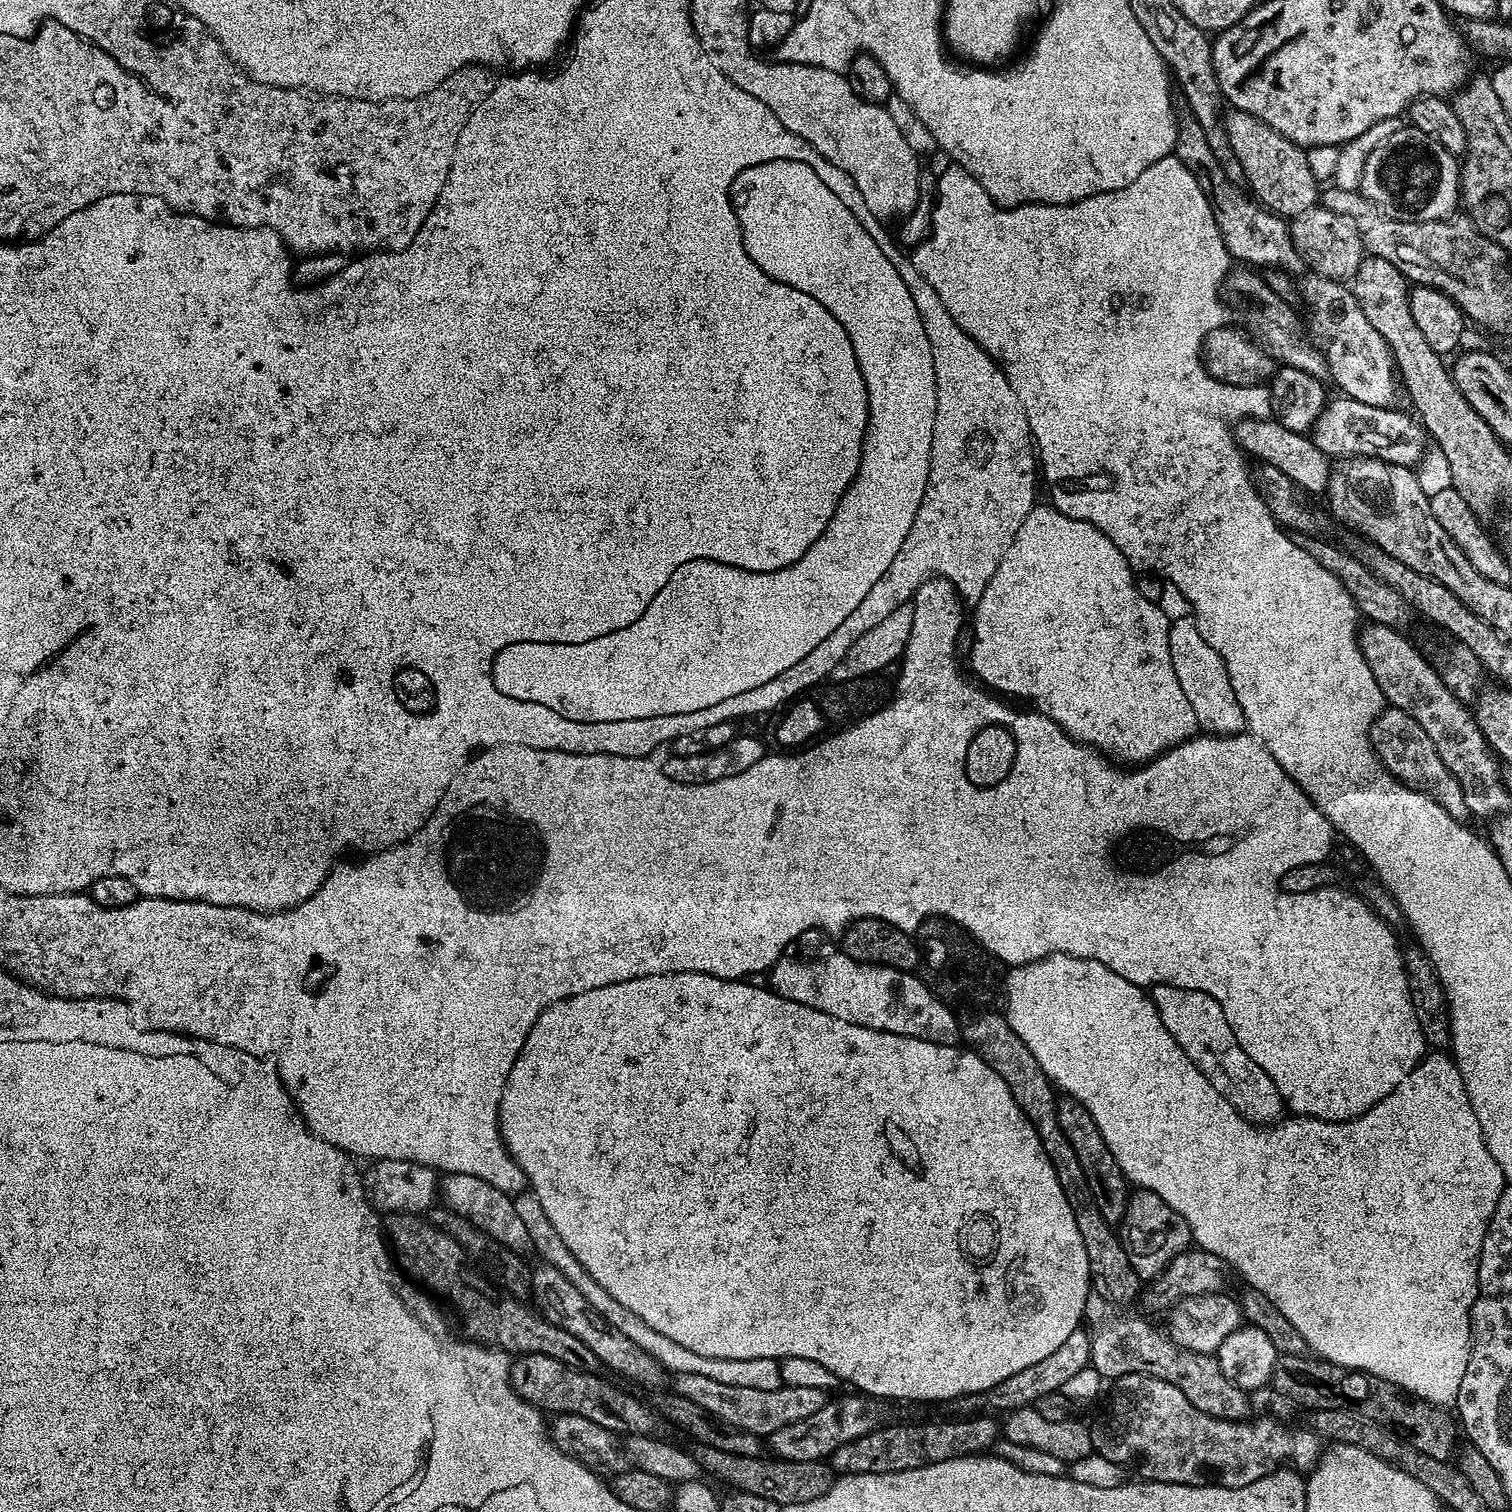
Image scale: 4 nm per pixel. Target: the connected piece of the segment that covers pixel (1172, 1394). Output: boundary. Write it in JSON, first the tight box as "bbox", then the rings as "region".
{"bbox":[1091,1375,1322,1488],"region":[[[1124,1375],[1117,1377],[1113,1384],[1108,1410],[1091,1427],[1093,1451],[1121,1466],[1134,1464],[1143,1479],[1162,1484],[1217,1484],[1241,1488],[1250,1486],[1250,1482],[1258,1482],[1258,1478],[1266,1478],[1287,1464],[1297,1470],[1311,1470],[1320,1463],[1322,1440],[1311,1427],[1291,1428],[1272,1416],[1260,1416],[1257,1420],[1223,1420],[1221,1416],[1211,1416],[1199,1410],[1173,1383],[1152,1375]]]}

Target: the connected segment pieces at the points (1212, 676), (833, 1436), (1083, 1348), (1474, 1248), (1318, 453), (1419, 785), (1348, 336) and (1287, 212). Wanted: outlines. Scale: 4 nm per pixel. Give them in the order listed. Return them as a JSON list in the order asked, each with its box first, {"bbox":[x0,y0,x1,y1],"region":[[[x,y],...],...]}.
[{"bbox":[1168,614,1247,735],"region":[[[1191,614],[1169,621],[1168,645],[1170,646],[1171,664],[1175,677],[1178,678],[1182,692],[1186,694],[1197,723],[1209,733],[1215,735],[1236,735],[1245,729],[1247,720],[1238,705],[1237,695],[1230,685],[1229,672],[1220,652],[1212,646],[1198,631],[1197,620]]]},{"bbox":[770,1394,881,1462],"region":[[[851,1394],[829,1399],[828,1403],[818,1410],[818,1414],[810,1414],[810,1418],[802,1418],[798,1422],[790,1422],[782,1426],[782,1430],[774,1430],[770,1438],[770,1448],[782,1460],[794,1462],[810,1462],[811,1460],[827,1461],[838,1446],[846,1446],[846,1442],[854,1442],[854,1438],[862,1438],[870,1434],[881,1423],[880,1412],[876,1409],[877,1401],[863,1394]]]},{"bbox":[966,1327,1092,1414],"region":[[[1083,1327],[1076,1328],[1054,1354],[1049,1354],[1047,1358],[1042,1358],[1034,1366],[1026,1366],[1018,1374],[1011,1378],[1006,1378],[1006,1382],[998,1382],[998,1386],[991,1388],[989,1392],[979,1392],[977,1396],[967,1397],[966,1404],[976,1408],[972,1410],[992,1410],[988,1408],[997,1408],[1001,1414],[1007,1414],[1017,1408],[1031,1408],[1039,1405],[1039,1400],[1044,1400],[1047,1396],[1052,1396],[1055,1392],[1059,1393],[1066,1386],[1066,1382],[1078,1370],[1089,1367],[1092,1362],[1092,1337]]]},{"bbox":[1006,952,1506,1406],"region":[[[1055,952],[1044,960],[1035,960],[1031,966],[1022,966],[1022,970],[1011,979],[1010,990],[1007,992],[1006,1001],[1008,1001],[1006,1017],[1014,1032],[1020,1035],[1022,1042],[1029,1047],[1030,1052],[1034,1054],[1034,1058],[1041,1064],[1041,1070],[1045,1072],[1051,1083],[1055,1085],[1060,1092],[1062,1090],[1064,1094],[1071,1094],[1075,1099],[1080,1101],[1085,1109],[1087,1109],[1089,1115],[1091,1115],[1094,1122],[1097,1123],[1102,1138],[1109,1144],[1109,1148],[1113,1152],[1118,1166],[1124,1172],[1125,1179],[1133,1185],[1136,1183],[1136,1186],[1139,1186],[1147,1192],[1157,1192],[1162,1198],[1162,1202],[1166,1202],[1174,1210],[1178,1210],[1178,1214],[1182,1214],[1182,1218],[1186,1218],[1186,1222],[1192,1231],[1193,1241],[1195,1241],[1199,1248],[1202,1251],[1209,1251],[1210,1254],[1220,1255],[1229,1266],[1235,1269],[1237,1273],[1240,1271],[1241,1274],[1252,1283],[1249,1285],[1251,1285],[1255,1291],[1266,1294],[1266,1298],[1270,1298],[1270,1302],[1274,1302],[1274,1306],[1278,1306],[1278,1310],[1282,1310],[1282,1314],[1286,1314],[1286,1318],[1290,1318],[1290,1322],[1294,1322],[1294,1326],[1304,1336],[1305,1345],[1307,1345],[1309,1349],[1316,1348],[1312,1350],[1314,1350],[1317,1357],[1329,1360],[1332,1364],[1341,1364],[1344,1368],[1367,1370],[1371,1376],[1377,1376],[1386,1382],[1396,1384],[1400,1388],[1404,1388],[1410,1395],[1422,1398],[1431,1404],[1439,1404],[1441,1406],[1455,1405],[1456,1399],[1458,1398],[1458,1390],[1462,1386],[1462,1378],[1466,1378],[1466,1366],[1470,1362],[1470,1354],[1472,1353],[1472,1307],[1476,1301],[1476,1295],[1480,1293],[1480,1287],[1478,1286],[1478,1266],[1480,1265],[1482,1242],[1486,1238],[1488,1223],[1494,1214],[1494,1210],[1498,1206],[1498,1198],[1502,1194],[1502,1190],[1506,1187],[1506,1181],[1502,1174],[1502,1170],[1498,1166],[1498,1162],[1494,1162],[1494,1158],[1486,1146],[1484,1136],[1481,1134],[1480,1127],[1478,1126],[1478,1118],[1470,1106],[1470,1098],[1466,1094],[1466,1086],[1462,1082],[1462,1074],[1458,1070],[1455,1059],[1453,1059],[1451,1055],[1425,1055],[1424,1059],[1416,1065],[1416,1069],[1406,1078],[1402,1078],[1402,1082],[1398,1082],[1398,1086],[1386,1099],[1379,1100],[1369,1112],[1364,1113],[1363,1116],[1357,1119],[1315,1120],[1313,1116],[1293,1115],[1291,1117],[1292,1120],[1284,1118],[1279,1122],[1273,1123],[1271,1126],[1261,1126],[1247,1120],[1247,1118],[1208,1081],[1206,1074],[1202,1074],[1202,1070],[1198,1070],[1198,1066],[1185,1054],[1180,1043],[1172,1037],[1172,1032],[1166,1030],[1166,1026],[1158,1014],[1156,1003],[1153,1002],[1151,995],[1134,982],[1122,978],[1122,974],[1114,974],[1114,970],[1110,970],[1110,966],[1106,966],[1102,962],[1091,960],[1090,958],[1078,958],[1077,956],[1066,954],[1065,952]]]},{"bbox":[1234,418,1330,494],"region":[[[1245,418],[1235,425],[1234,435],[1243,451],[1257,461],[1278,466],[1286,478],[1309,494],[1323,493],[1328,486],[1330,457],[1314,446],[1311,435],[1288,430],[1275,418]]]},{"bbox":[1372,706,1470,822],"region":[[[1391,706],[1372,721],[1372,749],[1376,752],[1384,767],[1390,770],[1394,778],[1404,783],[1406,788],[1413,788],[1438,802],[1450,813],[1454,819],[1464,822],[1469,819],[1470,813],[1466,806],[1466,798],[1462,794],[1462,786],[1458,786],[1458,778],[1446,770],[1446,762],[1438,758],[1438,750],[1434,750],[1434,742],[1430,742],[1430,734],[1410,718],[1402,710]]]},{"bbox":[1301,272,1398,407],"region":[[[1308,272],[1301,279],[1301,297],[1303,307],[1308,307],[1306,312],[1306,327],[1308,335],[1322,351],[1328,363],[1328,371],[1331,379],[1336,379],[1339,391],[1345,396],[1354,398],[1358,402],[1366,402],[1368,406],[1393,407],[1396,401],[1396,388],[1398,392],[1398,369],[1392,352],[1388,349],[1388,343],[1370,326],[1366,314],[1362,314],[1362,306],[1358,306],[1357,296],[1353,294],[1349,285],[1339,280],[1328,279],[1313,272]]]},{"bbox":[1224,111,1318,218],"region":[[[1229,111],[1224,117],[1224,125],[1230,146],[1234,146],[1234,154],[1244,171],[1247,187],[1252,187],[1251,195],[1263,207],[1285,218],[1317,207],[1318,182],[1310,170],[1307,151],[1301,145],[1271,128],[1253,112]]]}]

